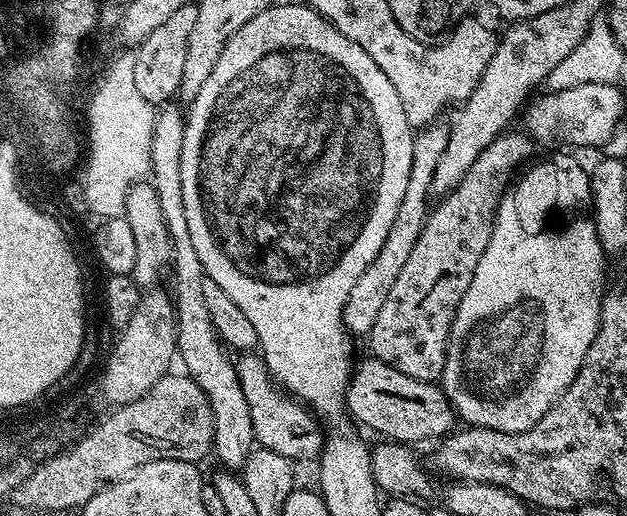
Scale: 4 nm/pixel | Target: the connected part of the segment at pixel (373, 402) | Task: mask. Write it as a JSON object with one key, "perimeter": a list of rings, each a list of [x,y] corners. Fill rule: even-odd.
{"perimeter":[[[370,355],[367,358],[367,361],[357,362],[346,386],[346,408],[359,426],[367,425],[382,439],[399,443],[434,443],[455,428],[456,414],[441,384],[412,379],[412,375],[396,371],[396,367],[384,363],[379,357]]]}

